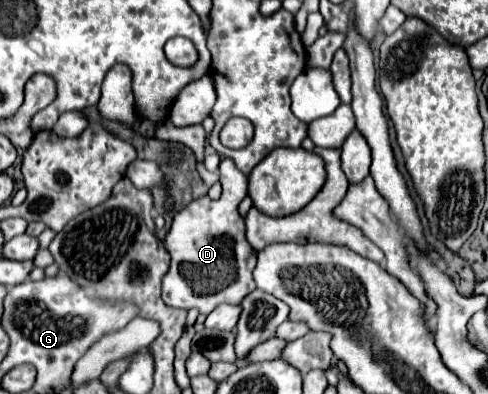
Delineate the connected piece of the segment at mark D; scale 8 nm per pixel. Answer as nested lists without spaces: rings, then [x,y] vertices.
[[[231,159],[221,161],[219,173],[223,187],[221,199],[211,201],[209,197],[201,197],[191,201],[175,213],[171,231],[163,239],[171,253],[171,269],[163,277],[163,301],[185,311],[195,307],[203,315],[209,315],[221,303],[239,305],[255,289],[253,269],[257,253],[245,239],[245,223],[237,211],[247,195],[247,177],[237,171]]]

